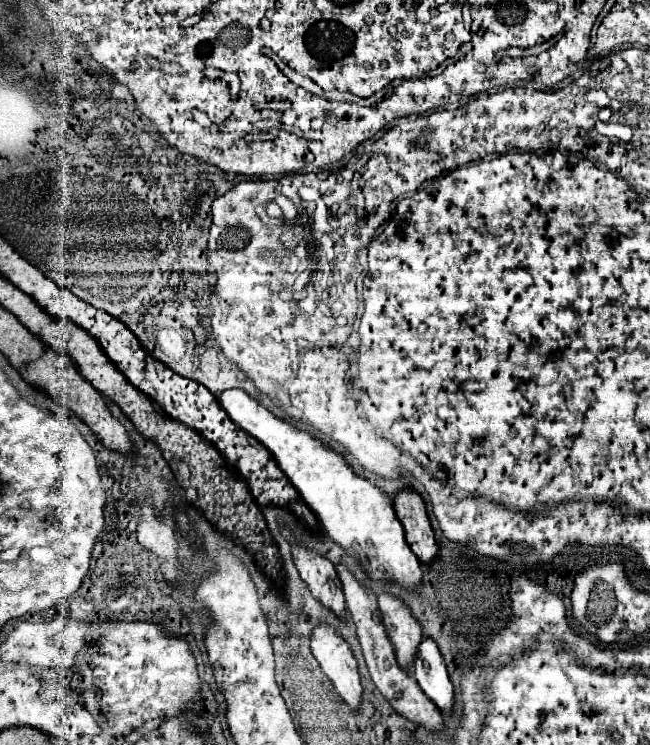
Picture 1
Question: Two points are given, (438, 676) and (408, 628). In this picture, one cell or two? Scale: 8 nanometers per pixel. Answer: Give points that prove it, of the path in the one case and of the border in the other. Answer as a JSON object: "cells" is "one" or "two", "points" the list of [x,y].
{"cells":"two","points":[[413,674],[413,668],[415,666],[417,657],[417,650],[420,648],[420,643],[423,638]]}

